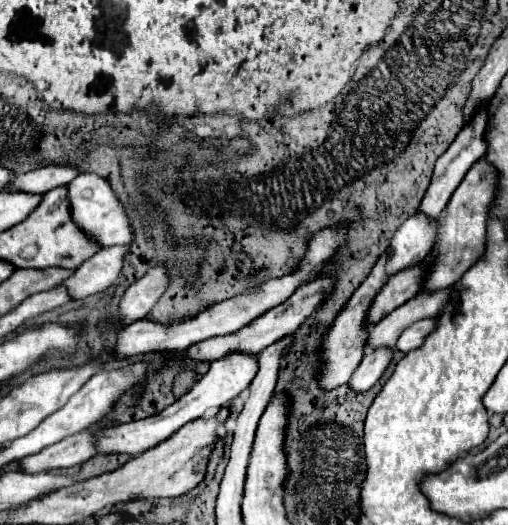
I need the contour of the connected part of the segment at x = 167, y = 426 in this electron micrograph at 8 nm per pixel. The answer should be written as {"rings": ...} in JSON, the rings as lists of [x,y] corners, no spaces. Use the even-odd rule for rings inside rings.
{"rings":[[[228,352],[222,358],[214,360],[210,364],[210,370],[194,384],[194,388],[182,396],[182,400],[174,402],[172,406],[164,408],[162,412],[144,418],[144,420],[134,420],[128,424],[116,424],[116,426],[108,426],[108,428],[98,428],[96,432],[78,432],[74,436],[68,436],[66,440],[60,440],[54,446],[44,448],[42,452],[34,454],[34,456],[26,456],[20,460],[22,470],[28,474],[36,474],[36,472],[46,472],[46,470],[54,470],[54,468],[70,468],[76,464],[82,464],[98,454],[130,454],[130,456],[138,456],[154,446],[158,446],[160,442],[164,442],[166,438],[170,438],[174,432],[178,432],[186,422],[202,418],[202,414],[208,408],[222,408],[228,406],[230,400],[234,400],[236,396],[240,396],[250,382],[254,380],[258,372],[258,356],[256,354],[246,354],[246,352]]]}

